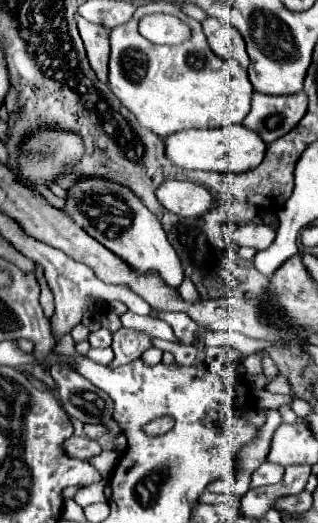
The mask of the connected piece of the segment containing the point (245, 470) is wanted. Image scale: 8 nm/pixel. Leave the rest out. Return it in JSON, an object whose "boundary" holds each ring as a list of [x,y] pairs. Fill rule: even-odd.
{"boundary":[[[278,409],[265,410],[266,422],[259,428],[256,438],[238,454],[235,495],[242,497],[248,490],[252,473],[266,461],[275,430],[282,423]]]}

